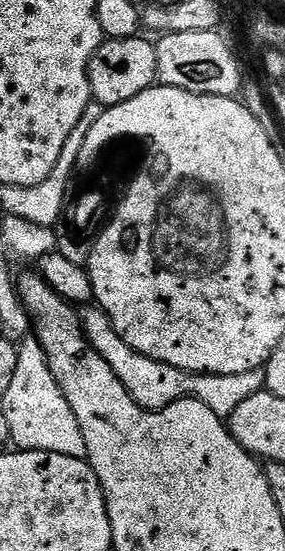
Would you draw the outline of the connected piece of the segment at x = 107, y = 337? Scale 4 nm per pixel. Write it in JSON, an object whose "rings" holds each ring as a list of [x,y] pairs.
{"rings":[[[100,310],[95,313],[95,332],[93,331],[93,343],[97,351],[108,360],[112,370],[120,376],[121,382],[128,389],[128,394],[136,403],[145,410],[161,410],[178,402],[181,398],[195,398],[211,412],[215,412],[223,420],[228,420],[251,396],[262,393],[265,383],[261,380],[264,369],[252,370],[251,372],[239,372],[235,376],[223,376],[222,374],[191,374],[184,370],[177,370],[174,366],[168,366],[162,362],[151,360],[141,353],[135,352],[122,337],[115,332],[108,316]]]}

